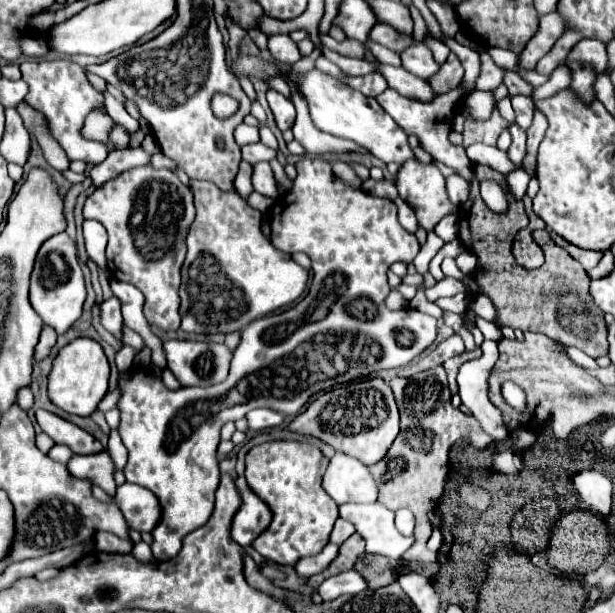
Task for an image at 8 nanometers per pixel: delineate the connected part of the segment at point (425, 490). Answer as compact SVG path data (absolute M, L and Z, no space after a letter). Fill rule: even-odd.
M442 365L432 367L428 371L416 373L414 377L394 377L390 387L396 395L396 403L400 409L400 435L392 443L390 451L382 461L370 467L372 475L376 475L376 483L380 483L380 503L390 509L408 507L416 517L414 537L416 543L404 553L404 561L436 561L436 555L426 549L426 541L432 533L432 525L428 519L428 511L436 507L448 477L448 449L460 437L472 437L478 449L484 449L492 437L484 433L474 417L466 417L462 411L454 409L450 403L450 389L446 371Z

